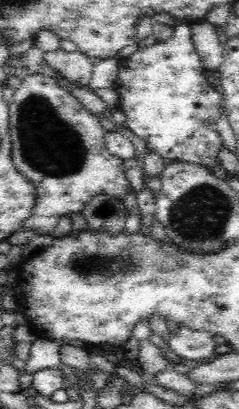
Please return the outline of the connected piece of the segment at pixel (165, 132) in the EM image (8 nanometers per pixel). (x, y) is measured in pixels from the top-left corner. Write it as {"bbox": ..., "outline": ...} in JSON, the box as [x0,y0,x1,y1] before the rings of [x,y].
{"bbox":[114,22,223,171],"outline":[[[180,22],[173,29],[167,40],[139,48],[127,57],[114,84],[120,96],[118,106],[126,116],[124,126],[143,138],[163,160],[173,158],[212,171],[220,164],[217,156],[223,147],[215,129],[222,114],[222,93],[206,80],[206,68],[192,41],[191,24]]]}

